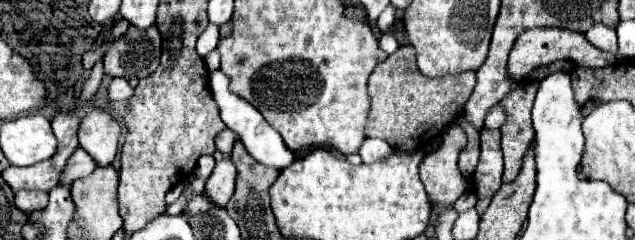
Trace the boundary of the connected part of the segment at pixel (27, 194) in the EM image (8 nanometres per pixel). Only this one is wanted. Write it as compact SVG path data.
M30 189L16 191L16 207L24 213L44 209L46 203L48 203L48 193L44 191L30 191Z

